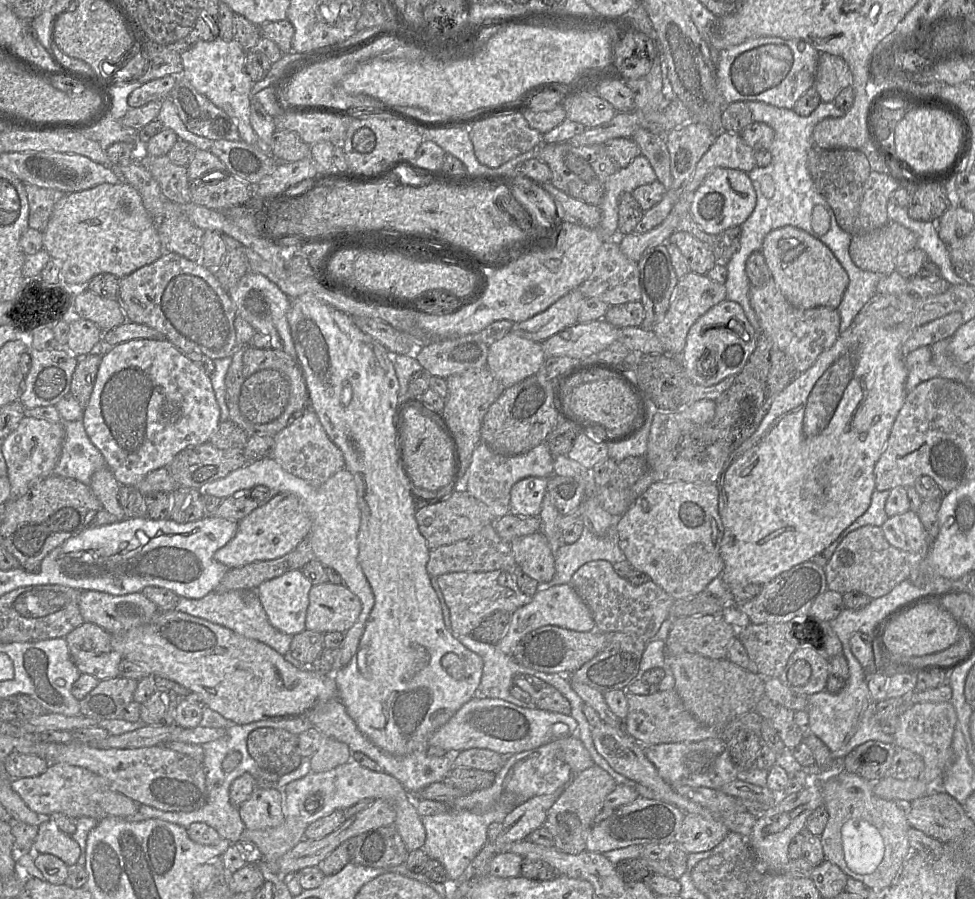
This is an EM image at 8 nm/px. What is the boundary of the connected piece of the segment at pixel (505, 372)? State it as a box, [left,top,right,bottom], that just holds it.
[486,331,545,388]

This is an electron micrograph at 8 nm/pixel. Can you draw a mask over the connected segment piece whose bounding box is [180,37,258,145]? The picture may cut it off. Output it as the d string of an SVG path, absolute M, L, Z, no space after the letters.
M216 37L212 41L198 41L192 47L180 53L183 64L182 78L186 78L192 86L217 107L224 110L236 123L240 140L251 144L258 144L258 137L250 122L253 81L246 71L246 52L235 41L226 41Z

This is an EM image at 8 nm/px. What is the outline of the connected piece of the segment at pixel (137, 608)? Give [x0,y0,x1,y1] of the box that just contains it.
[79,591,160,634]

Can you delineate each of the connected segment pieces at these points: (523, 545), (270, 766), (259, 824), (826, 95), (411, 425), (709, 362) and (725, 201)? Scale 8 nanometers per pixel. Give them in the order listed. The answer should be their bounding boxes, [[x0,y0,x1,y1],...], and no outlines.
[[511,532,555,586],[247,728,302,776],[239,787,284,830],[815,53,852,102],[403,407,453,492],[680,299,758,385],[690,168,756,236]]

